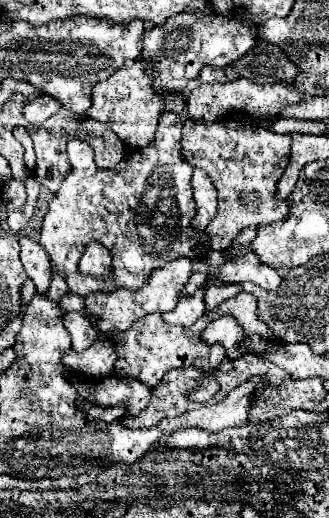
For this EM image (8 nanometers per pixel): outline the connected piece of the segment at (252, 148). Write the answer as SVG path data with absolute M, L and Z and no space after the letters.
M194 118L184 120L184 136L182 136L182 156L184 160L194 168L204 168L208 176L212 178L216 190L218 190L218 216L210 220L206 226L210 246L212 250L226 250L226 246L232 244L232 240L250 226L264 226L276 220L284 220L288 214L288 200L276 202L276 184L282 178L288 162L290 162L290 136L276 134L272 130L266 130L258 124L234 124L228 126L224 122L196 122Z

